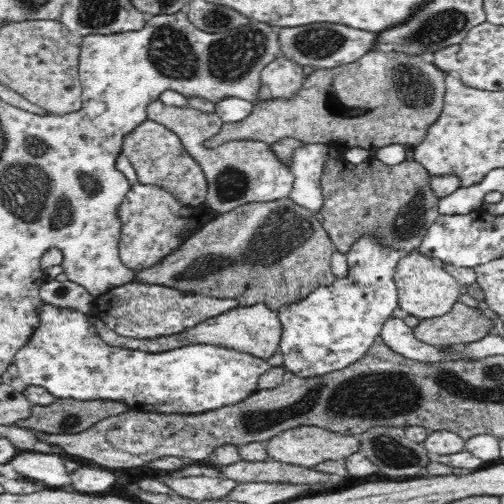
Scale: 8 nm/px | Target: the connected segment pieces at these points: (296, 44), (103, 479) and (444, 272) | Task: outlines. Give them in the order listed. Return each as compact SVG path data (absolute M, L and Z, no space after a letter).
M313 23L295 28L278 27L275 34L278 34L278 41L286 59L316 70L340 68L342 65L356 62L368 52L375 51L375 45L378 43L378 36L372 32L349 28L344 24Z
M81 466L74 471L74 474L70 474L70 477L72 477L72 486L80 494L106 492L116 484L116 478L118 478L113 469L96 468L96 466L94 468Z
M412 251L400 259L395 272L395 283L398 290L399 306L410 316L418 319L431 319L444 316L460 301L461 285L448 270L437 260Z

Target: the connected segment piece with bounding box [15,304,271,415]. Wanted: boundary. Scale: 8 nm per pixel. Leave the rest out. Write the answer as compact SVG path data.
M48 304L40 310L40 326L16 352L15 365L27 386L41 386L56 399L108 400L147 413L185 415L215 411L242 402L256 392L259 376L271 367L267 359L219 345L191 344L159 353L115 347L101 339L86 313Z

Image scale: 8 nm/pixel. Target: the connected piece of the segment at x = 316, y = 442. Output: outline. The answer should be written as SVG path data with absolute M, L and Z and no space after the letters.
M300 426L279 432L267 440L266 451L271 460L310 468L326 460L344 461L360 451L360 439L357 435L348 436L320 427Z

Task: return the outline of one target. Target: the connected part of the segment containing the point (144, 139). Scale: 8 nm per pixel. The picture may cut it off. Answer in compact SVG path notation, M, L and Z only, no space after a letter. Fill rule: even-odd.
M148 119L134 128L124 136L123 154L136 169L138 183L162 187L192 206L205 202L208 179L204 175L204 169L184 147L182 139L163 124Z

